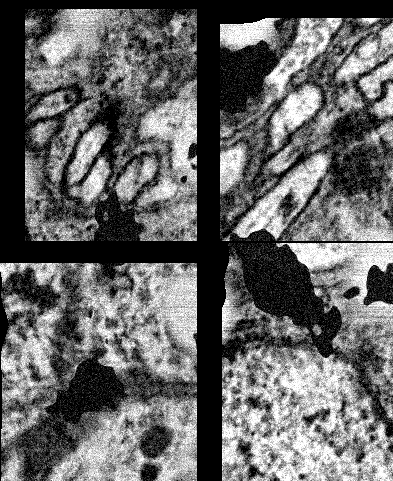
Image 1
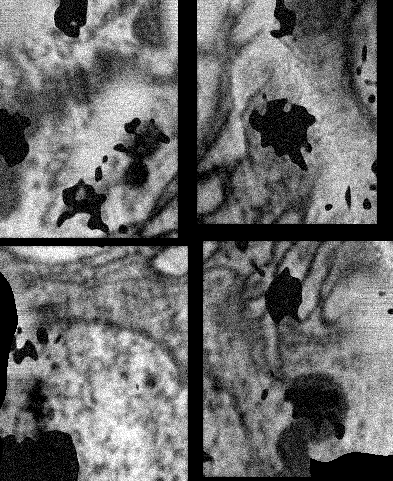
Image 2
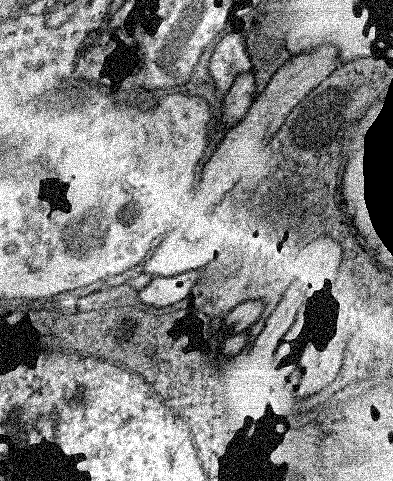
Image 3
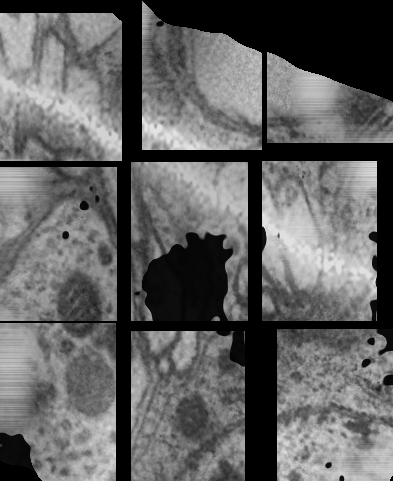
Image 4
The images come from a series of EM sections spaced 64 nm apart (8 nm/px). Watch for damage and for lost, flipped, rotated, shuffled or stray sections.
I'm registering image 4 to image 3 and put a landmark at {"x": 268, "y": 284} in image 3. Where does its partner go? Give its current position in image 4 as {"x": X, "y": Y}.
{"x": 237, "y": 261}

